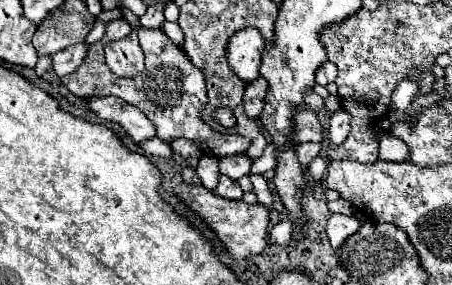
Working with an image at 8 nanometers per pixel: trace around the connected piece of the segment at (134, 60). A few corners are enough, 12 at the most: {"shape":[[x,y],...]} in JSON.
{"shape":[[137,34],[105,44],[107,66],[121,78],[143,72]]}

